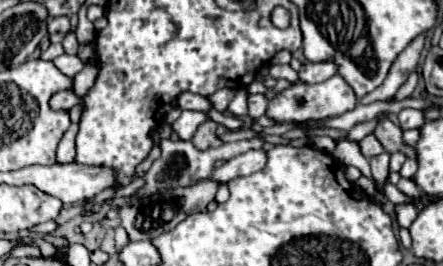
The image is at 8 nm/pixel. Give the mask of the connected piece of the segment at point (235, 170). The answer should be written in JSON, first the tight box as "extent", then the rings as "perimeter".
{"extent":[212,150,268,184],"perimeter":[[[248,150],[240,156],[234,156],[232,160],[224,162],[220,168],[216,168],[212,172],[214,180],[218,180],[220,184],[226,184],[228,180],[236,178],[236,176],[248,176],[248,174],[254,174],[258,170],[262,170],[268,162],[268,156],[266,156],[266,150]]]}

